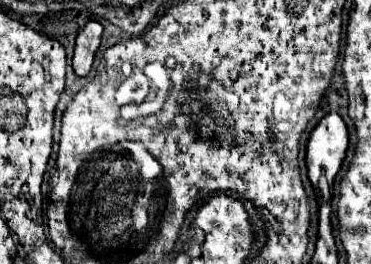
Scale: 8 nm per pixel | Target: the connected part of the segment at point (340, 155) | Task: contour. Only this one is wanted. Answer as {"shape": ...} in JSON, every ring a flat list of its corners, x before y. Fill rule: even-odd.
{"shape":[[337,113,325,115,313,129,307,143,307,169,313,185,319,183,321,173,332,185,343,165,349,147,349,131]]}

